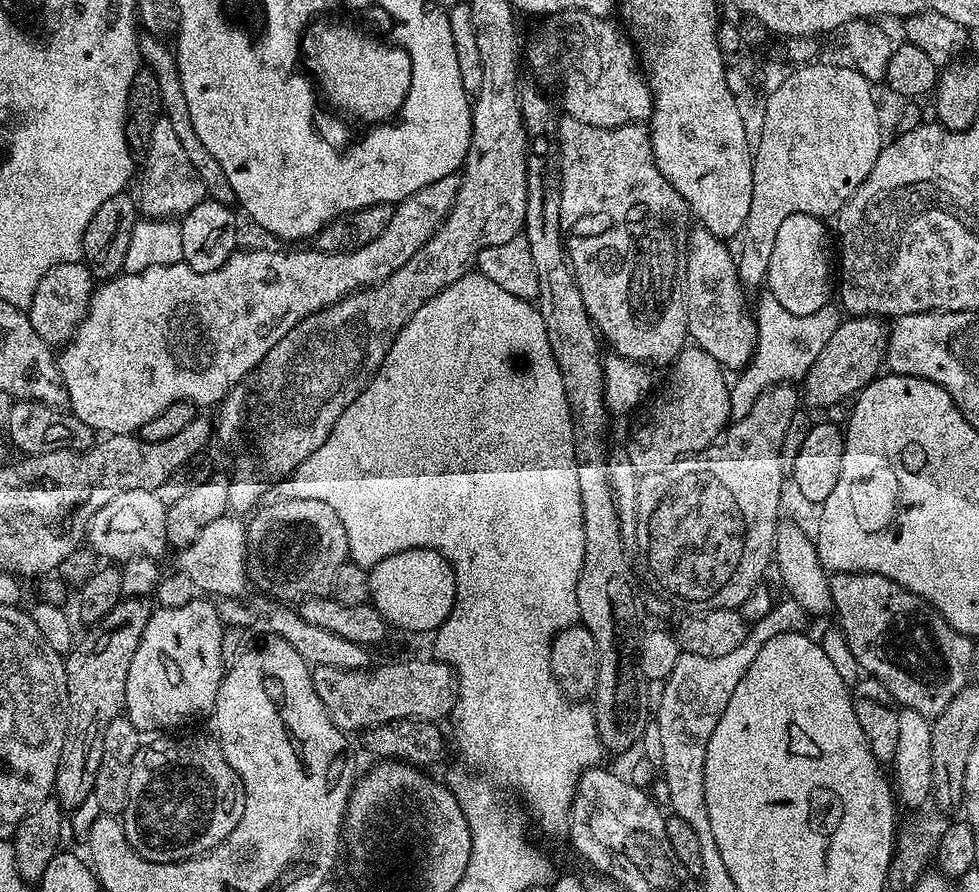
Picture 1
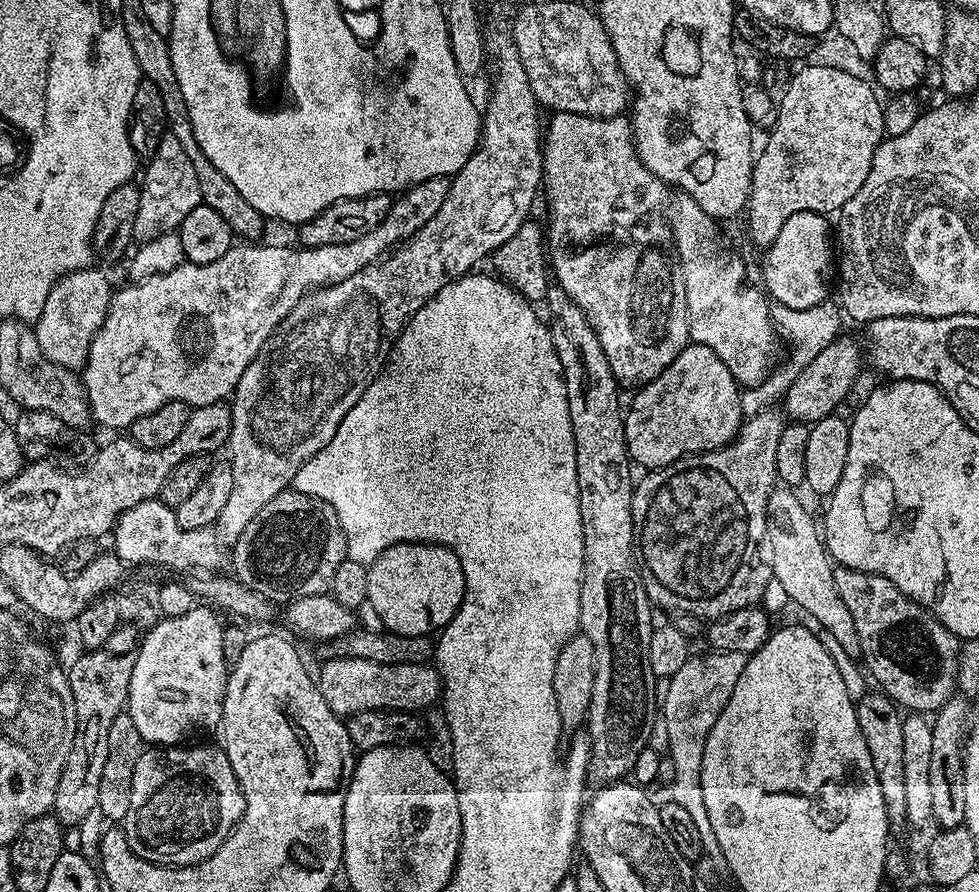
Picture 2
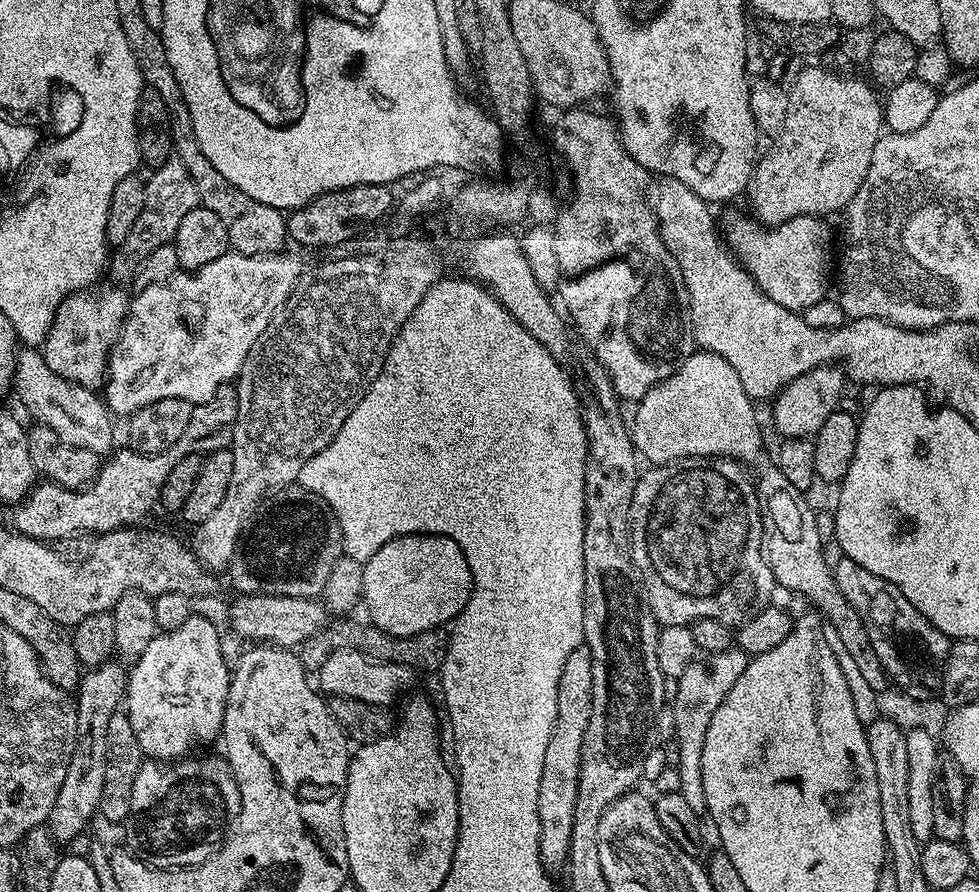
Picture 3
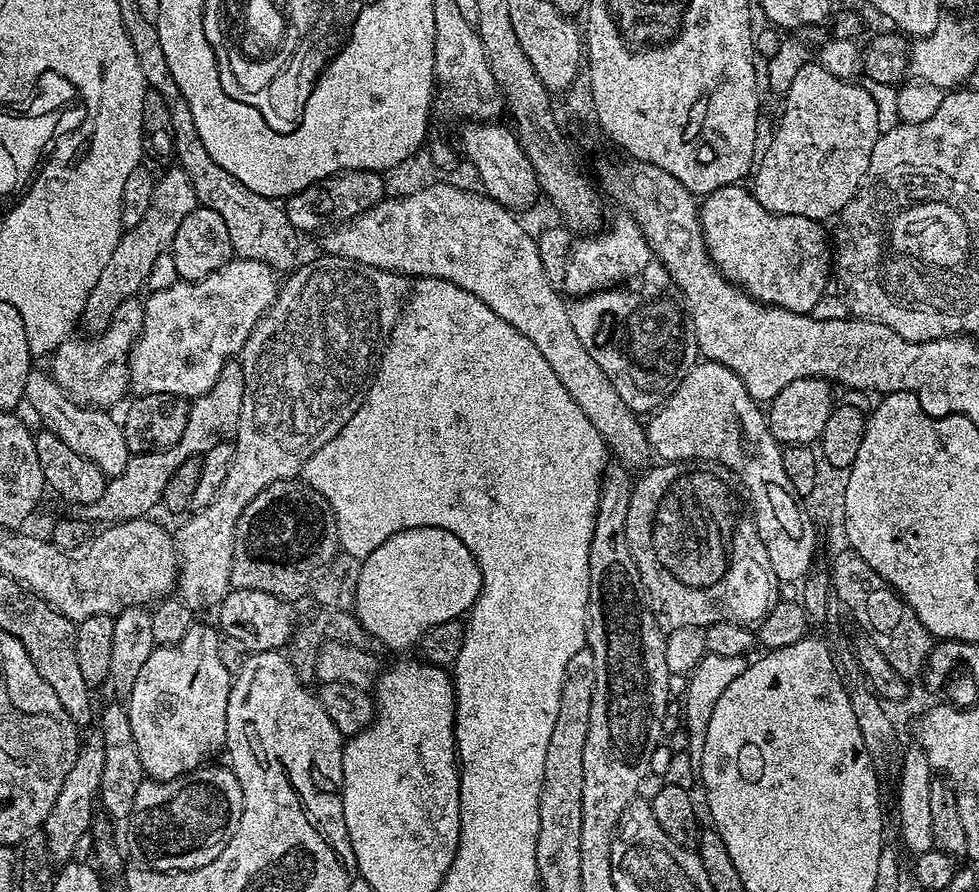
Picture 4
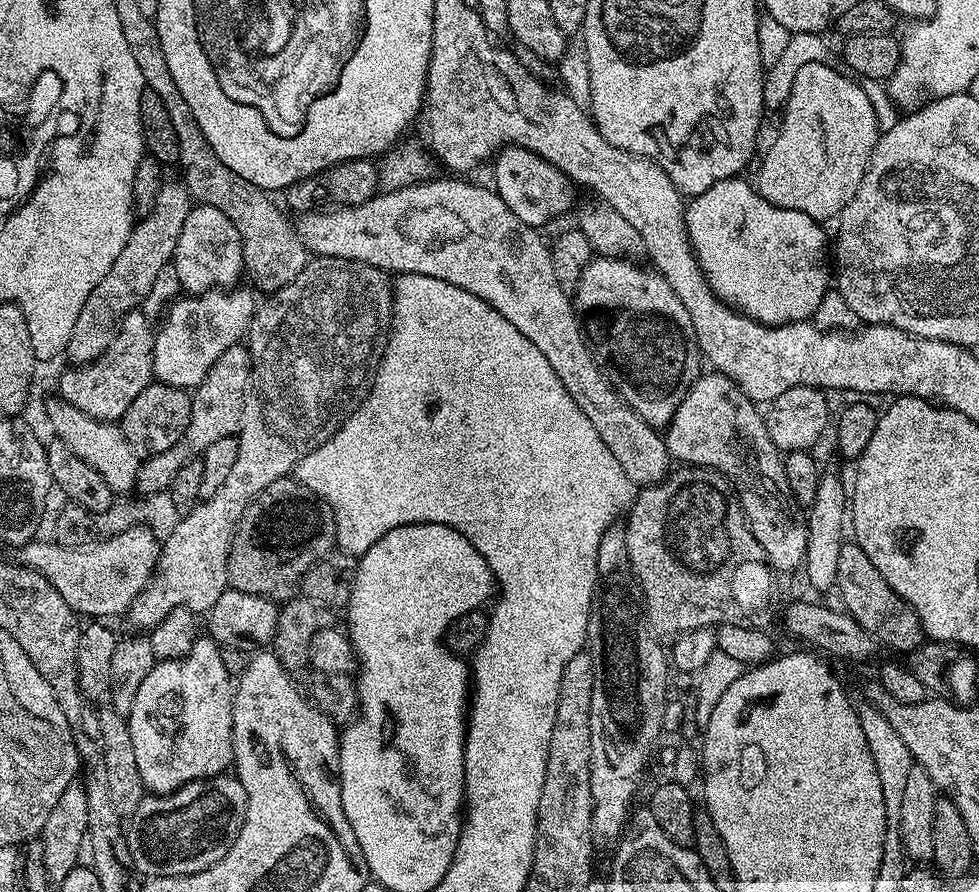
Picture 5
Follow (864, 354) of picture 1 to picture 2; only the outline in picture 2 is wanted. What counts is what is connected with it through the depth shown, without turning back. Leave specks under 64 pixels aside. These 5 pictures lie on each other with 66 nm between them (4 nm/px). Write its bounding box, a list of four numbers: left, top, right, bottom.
[784,336,862,426]

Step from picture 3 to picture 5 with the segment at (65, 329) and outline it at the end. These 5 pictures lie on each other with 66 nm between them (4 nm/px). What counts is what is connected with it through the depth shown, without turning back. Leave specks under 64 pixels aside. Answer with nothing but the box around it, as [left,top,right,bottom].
[59,310,155,421]

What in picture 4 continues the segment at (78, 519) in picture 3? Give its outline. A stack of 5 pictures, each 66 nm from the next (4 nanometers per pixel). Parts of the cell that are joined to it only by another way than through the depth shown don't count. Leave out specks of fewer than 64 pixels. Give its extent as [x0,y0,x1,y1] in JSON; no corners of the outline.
[87,362,244,522]

